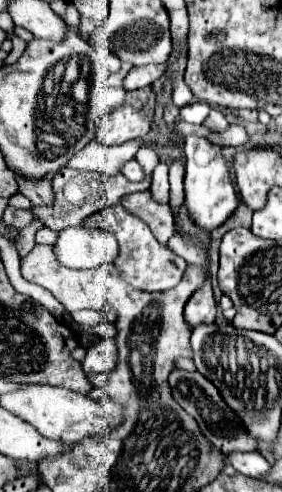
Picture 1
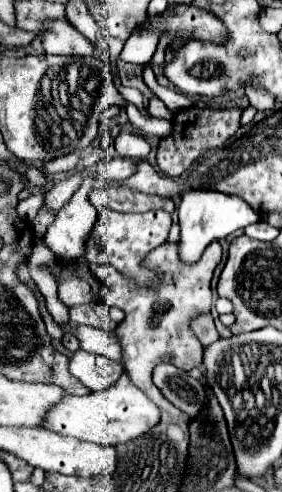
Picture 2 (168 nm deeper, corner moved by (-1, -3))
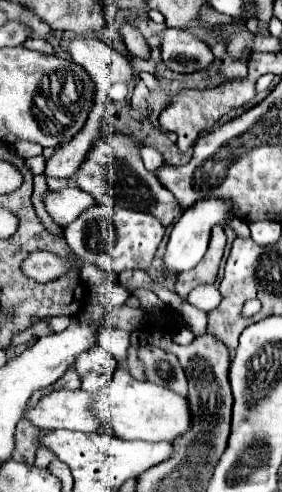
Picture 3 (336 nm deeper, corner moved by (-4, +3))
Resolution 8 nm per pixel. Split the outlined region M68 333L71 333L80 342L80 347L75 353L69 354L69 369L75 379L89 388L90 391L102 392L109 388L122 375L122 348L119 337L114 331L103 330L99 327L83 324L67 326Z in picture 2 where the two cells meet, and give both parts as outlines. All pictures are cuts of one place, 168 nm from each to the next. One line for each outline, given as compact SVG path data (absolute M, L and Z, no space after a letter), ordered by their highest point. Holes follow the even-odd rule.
M83 324L74 325L74 327L67 326L67 329L68 333L79 340L81 349L106 356L122 365L122 348L119 337L114 331Z
M79 347L69 354L69 369L75 379L90 391L102 392L109 388L122 375L124 367L100 354L86 352Z

